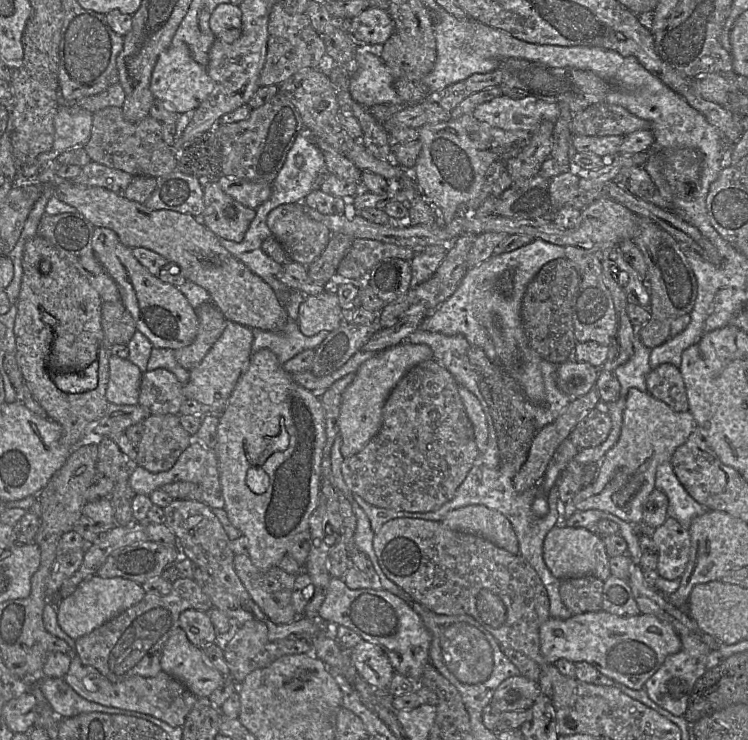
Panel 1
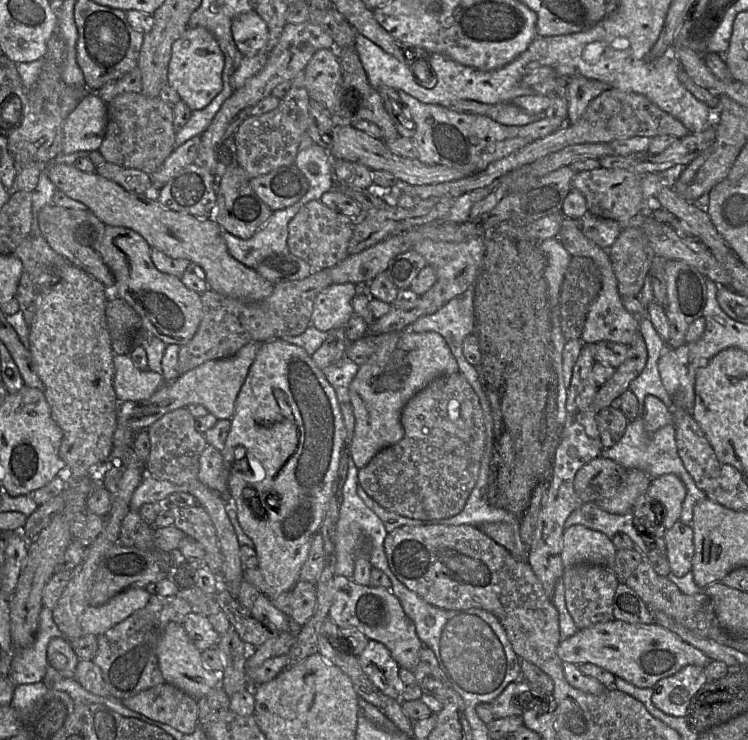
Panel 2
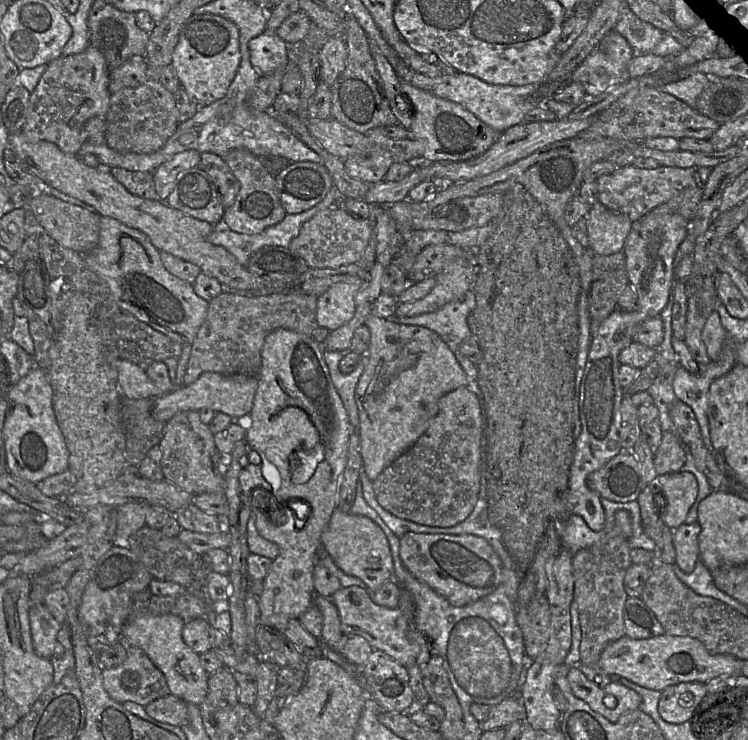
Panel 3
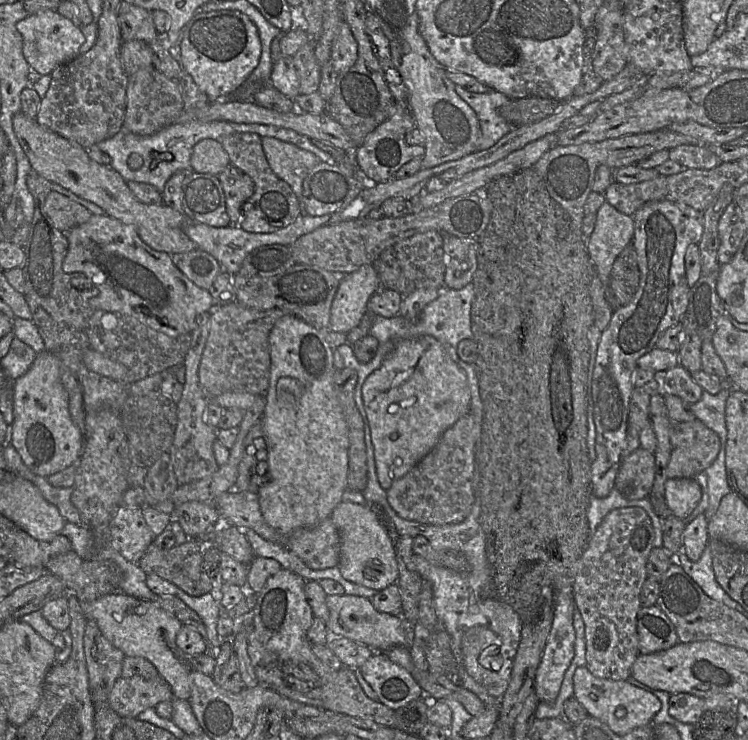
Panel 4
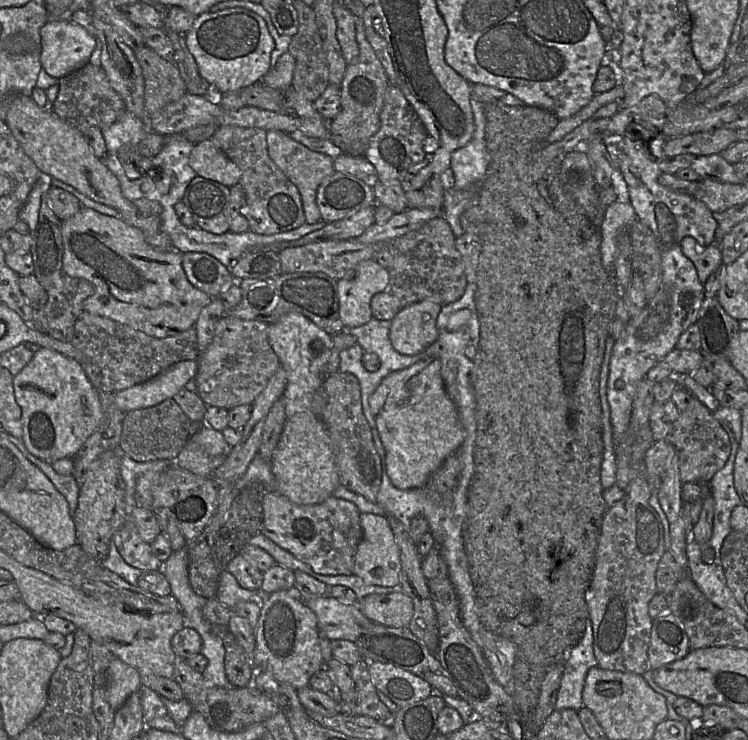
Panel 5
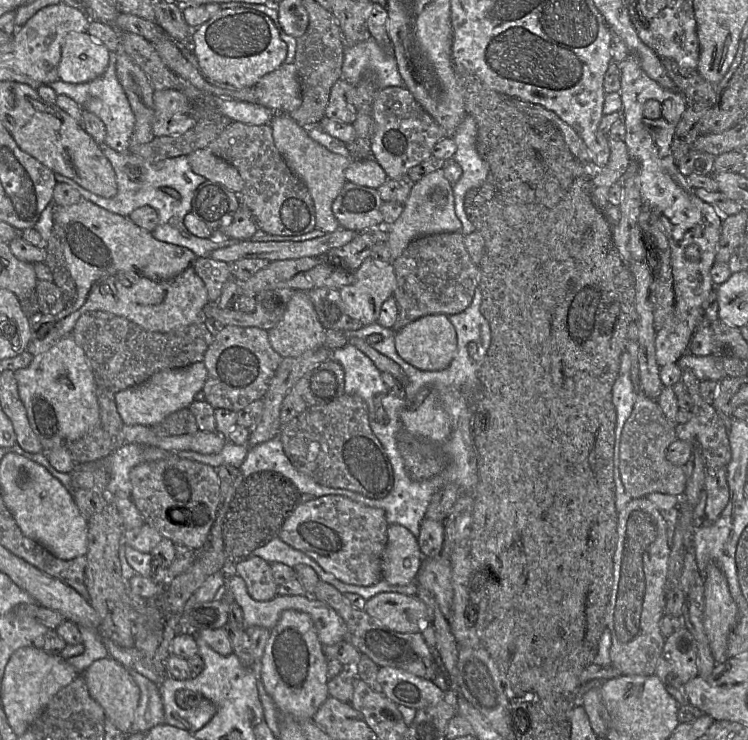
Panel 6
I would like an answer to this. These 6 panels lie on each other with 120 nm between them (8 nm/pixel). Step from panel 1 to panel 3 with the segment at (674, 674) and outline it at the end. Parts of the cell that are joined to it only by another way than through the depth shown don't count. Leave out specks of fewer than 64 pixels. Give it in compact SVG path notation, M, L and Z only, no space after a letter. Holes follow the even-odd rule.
M703 682L670 685L661 691L658 711L668 723L690 721L707 693L706 683Z

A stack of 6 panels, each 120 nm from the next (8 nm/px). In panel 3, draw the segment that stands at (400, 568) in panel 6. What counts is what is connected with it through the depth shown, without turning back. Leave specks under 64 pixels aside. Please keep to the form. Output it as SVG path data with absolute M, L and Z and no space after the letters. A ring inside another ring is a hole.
M336 508L322 532L321 544L344 573L359 578L368 589L377 590L384 582L393 580L394 562L389 542L382 529L370 518L354 515Z

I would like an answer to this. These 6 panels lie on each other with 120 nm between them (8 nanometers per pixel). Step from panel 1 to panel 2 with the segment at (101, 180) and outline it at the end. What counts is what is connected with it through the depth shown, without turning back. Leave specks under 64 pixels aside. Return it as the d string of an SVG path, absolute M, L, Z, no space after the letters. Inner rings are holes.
M105 162L104 164L96 167L95 173L117 183L128 192L138 195L144 195L150 192L152 184L151 177L143 171L123 168L115 164Z

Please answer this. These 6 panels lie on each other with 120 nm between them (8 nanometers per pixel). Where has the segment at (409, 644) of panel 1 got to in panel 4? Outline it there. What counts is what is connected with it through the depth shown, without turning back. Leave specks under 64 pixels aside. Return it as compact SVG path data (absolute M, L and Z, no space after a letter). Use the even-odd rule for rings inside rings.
M348 594L327 595L326 604L330 617L325 625L330 636L349 638L381 653L396 646L410 644L411 626L401 616L379 612L368 598Z

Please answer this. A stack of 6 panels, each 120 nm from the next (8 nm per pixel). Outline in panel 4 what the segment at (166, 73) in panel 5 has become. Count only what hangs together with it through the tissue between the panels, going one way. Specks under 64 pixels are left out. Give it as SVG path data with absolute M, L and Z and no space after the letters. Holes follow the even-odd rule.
M152 65L129 76L126 88L124 129L139 136L149 136L173 124L182 110L183 99L177 80L167 78Z

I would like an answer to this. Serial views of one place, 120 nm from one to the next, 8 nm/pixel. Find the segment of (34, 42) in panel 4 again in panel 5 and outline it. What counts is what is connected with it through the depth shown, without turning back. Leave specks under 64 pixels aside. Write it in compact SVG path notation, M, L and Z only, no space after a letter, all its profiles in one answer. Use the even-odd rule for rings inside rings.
M50 18L40 29L39 60L42 69L51 77L61 79L91 61L96 38L68 18Z

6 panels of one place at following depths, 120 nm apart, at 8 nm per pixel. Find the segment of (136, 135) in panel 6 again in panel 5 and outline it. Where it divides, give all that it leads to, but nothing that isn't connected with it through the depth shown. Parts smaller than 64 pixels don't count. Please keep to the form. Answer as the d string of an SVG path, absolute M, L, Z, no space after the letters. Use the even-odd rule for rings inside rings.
M92 16L92 22L96 29L96 48L91 56L91 62L97 63L100 60L100 67L105 71L111 87L123 99L127 111L144 123L150 123L151 117L146 115L144 109L144 78L134 51L120 40L109 24L95 16Z

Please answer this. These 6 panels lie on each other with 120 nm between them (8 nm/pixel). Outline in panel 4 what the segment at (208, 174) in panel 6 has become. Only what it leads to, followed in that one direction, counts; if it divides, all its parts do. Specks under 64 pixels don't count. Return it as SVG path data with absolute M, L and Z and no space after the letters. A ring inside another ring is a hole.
M203 139L193 148L190 157L191 170L218 176L230 163L222 144L214 139Z

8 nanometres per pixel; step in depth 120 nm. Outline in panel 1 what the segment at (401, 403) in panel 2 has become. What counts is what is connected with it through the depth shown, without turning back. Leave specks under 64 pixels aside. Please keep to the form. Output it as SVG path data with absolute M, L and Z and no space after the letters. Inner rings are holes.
M405 340L376 353L372 358L361 364L356 371L354 380L341 394L337 426L342 438L340 451L344 458L360 452L379 432L383 422L383 407L400 379L412 367L431 359L433 359L433 351L428 345L412 344Z

